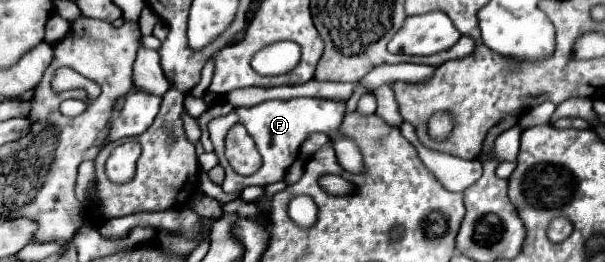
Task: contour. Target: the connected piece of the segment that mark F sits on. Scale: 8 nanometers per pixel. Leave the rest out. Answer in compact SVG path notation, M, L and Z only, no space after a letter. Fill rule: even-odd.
M291 98L291 100L267 100L267 102L261 102L251 108L235 108L235 110L231 110L231 114L215 118L209 124L209 134L211 134L211 142L215 146L219 164L225 168L225 182L221 185L223 192L227 194L240 193L247 186L265 186L271 182L279 182L287 174L293 160L297 158L301 142L311 132L323 132L327 136L335 136L339 124L343 120L343 112L345 112L345 104L341 104L341 102L319 102L319 98ZM235 124L243 124L247 128L249 136L253 138L253 142L263 158L263 166L251 176L235 174L235 170L229 166L225 152L223 152L225 136Z

